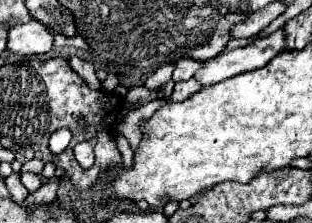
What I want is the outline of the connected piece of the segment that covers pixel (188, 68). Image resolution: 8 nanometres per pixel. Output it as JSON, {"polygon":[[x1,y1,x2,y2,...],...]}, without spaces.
{"polygon":[[185,57,181,61,177,61,175,65,175,71,173,71,173,81,183,81,183,79,191,79,201,67,203,67,205,61,201,59,193,59,193,57]]}

